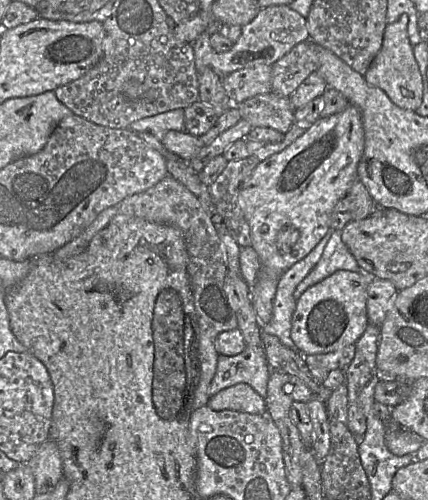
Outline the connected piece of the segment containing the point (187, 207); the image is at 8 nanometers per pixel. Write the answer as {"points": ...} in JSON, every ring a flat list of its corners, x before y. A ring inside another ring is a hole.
{"points":[[168,175,152,188,131,195,116,205,103,210,78,237,58,248,54,252,55,257,66,259,80,254,99,231,105,228,112,219,119,216,132,216,154,223,170,225,179,229,183,235,189,258,187,273,193,293,196,321,196,384,192,405,192,409,196,410,207,405,210,399,208,390,216,371,218,359,218,352,215,348,217,336,224,331,238,328,236,315,224,291,224,280,228,269,222,252,222,243,209,212,198,197,186,186]]}

